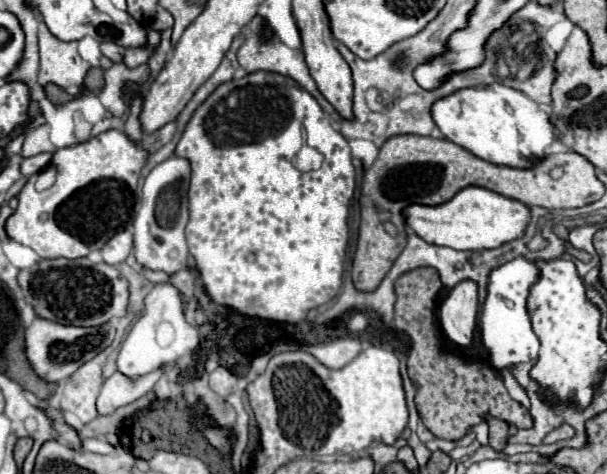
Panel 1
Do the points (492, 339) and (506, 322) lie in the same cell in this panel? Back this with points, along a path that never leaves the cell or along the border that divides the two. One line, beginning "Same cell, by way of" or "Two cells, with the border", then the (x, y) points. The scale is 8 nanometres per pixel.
Same cell, by way of (498, 331)

